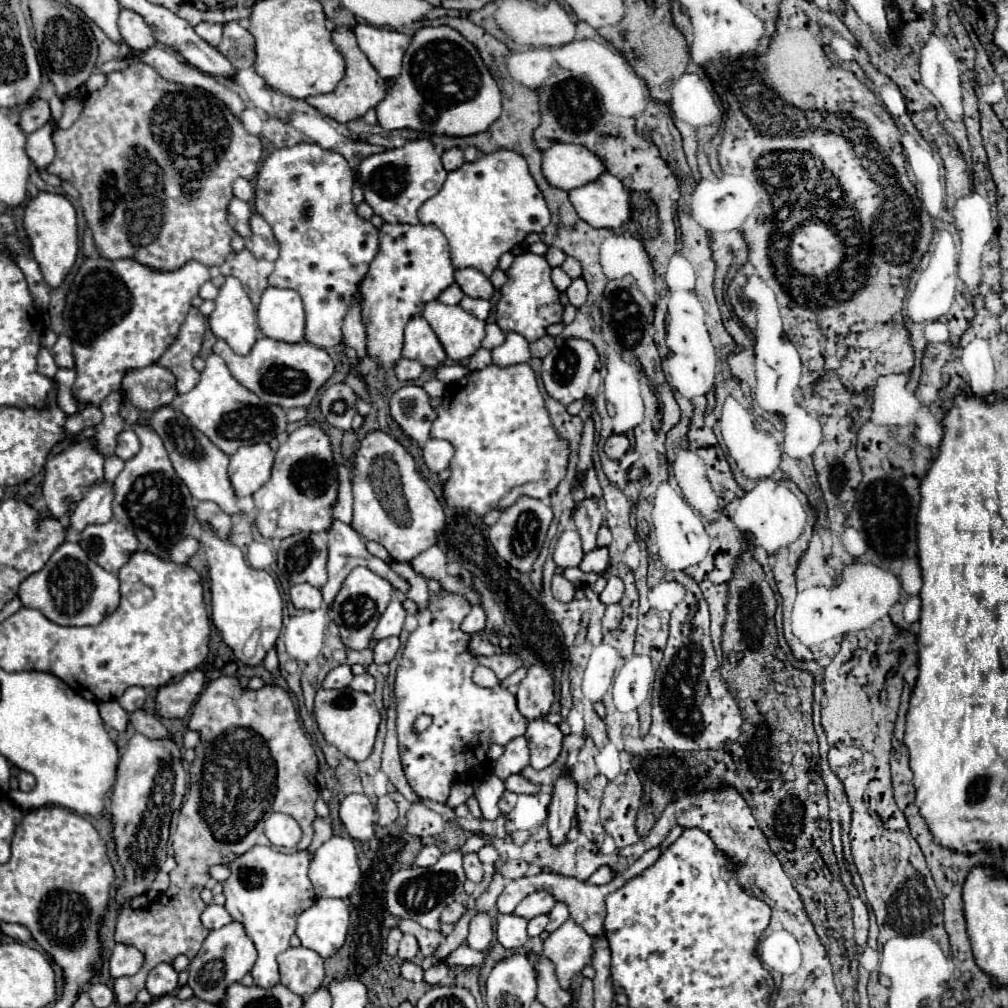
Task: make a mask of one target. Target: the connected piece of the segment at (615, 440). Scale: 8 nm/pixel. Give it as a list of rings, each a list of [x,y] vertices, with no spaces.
[[[614,434],[614,436],[610,436],[610,438],[606,440],[606,444],[604,444],[604,452],[608,454],[608,458],[612,458],[612,460],[620,460],[620,458],[624,456],[624,452],[628,450],[628,446],[630,446],[630,442],[628,442],[626,436]]]

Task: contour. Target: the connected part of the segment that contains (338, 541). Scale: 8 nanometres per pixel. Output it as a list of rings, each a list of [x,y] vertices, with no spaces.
[[[334,520],[332,528],[328,530],[328,550],[330,550],[330,556],[328,556],[328,582],[326,582],[326,586],[322,588],[322,596],[324,596],[324,602],[326,602],[328,606],[332,606],[332,602],[334,602],[334,598],[336,598],[342,582],[346,580],[346,576],[350,574],[350,570],[356,568],[356,566],[368,566],[372,572],[376,572],[378,576],[386,578],[386,580],[388,580],[396,590],[400,590],[400,592],[408,592],[408,588],[410,588],[410,584],[408,584],[400,574],[396,574],[386,562],[382,562],[380,558],[372,556],[372,554],[366,550],[362,538],[356,534],[356,530],[354,530],[352,526],[348,526],[348,524],[340,522],[340,520]]]

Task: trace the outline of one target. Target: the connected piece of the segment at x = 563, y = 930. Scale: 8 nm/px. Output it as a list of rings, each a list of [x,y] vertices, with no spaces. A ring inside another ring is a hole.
[[[566,920],[544,940],[542,958],[554,964],[560,986],[570,992],[574,978],[592,960],[592,938],[574,920]]]

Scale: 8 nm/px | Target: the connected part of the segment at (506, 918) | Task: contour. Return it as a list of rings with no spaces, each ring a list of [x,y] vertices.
[[[512,914],[500,916],[498,926],[496,926],[496,938],[506,950],[518,950],[528,940],[526,920],[512,916]]]

